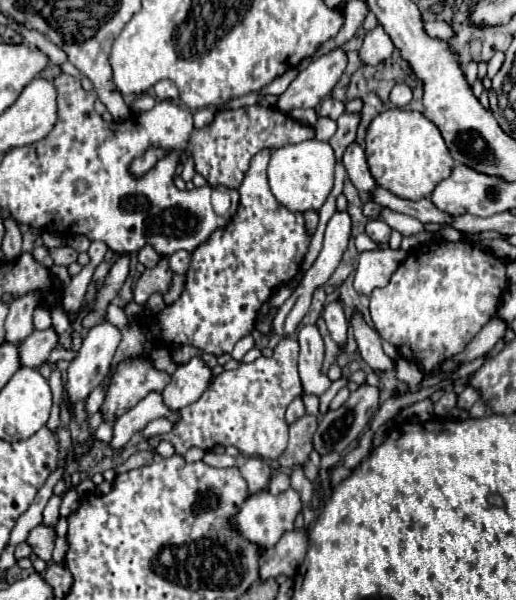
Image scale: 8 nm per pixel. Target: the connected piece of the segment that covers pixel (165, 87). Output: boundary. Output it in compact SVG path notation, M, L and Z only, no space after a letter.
M161 80L153 86L155 94L159 100L177 100L179 98L179 90L171 80Z

